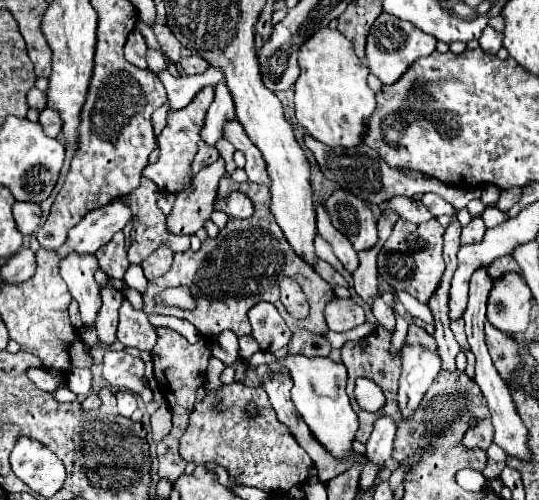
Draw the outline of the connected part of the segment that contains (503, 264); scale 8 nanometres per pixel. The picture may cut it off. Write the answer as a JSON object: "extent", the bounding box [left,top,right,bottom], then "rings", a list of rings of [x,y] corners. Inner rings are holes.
{"extent":[488,255,520,279],"rings":[[[510,255],[498,257],[496,261],[492,261],[492,265],[488,265],[488,273],[492,275],[492,279],[498,279],[502,273],[508,273],[508,271],[520,271],[516,261]]]}

